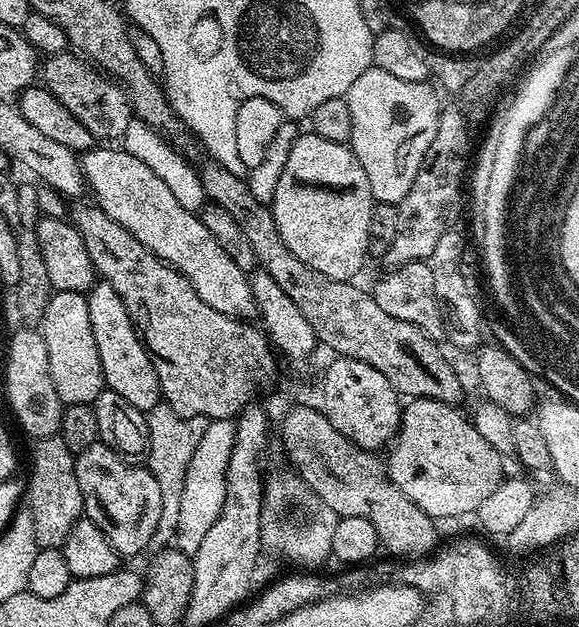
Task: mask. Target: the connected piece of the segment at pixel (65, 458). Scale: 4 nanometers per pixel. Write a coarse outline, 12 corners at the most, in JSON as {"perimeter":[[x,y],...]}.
{"perimeter":[[58,435],[33,445],[26,507],[40,549],[60,549],[84,511]]}

